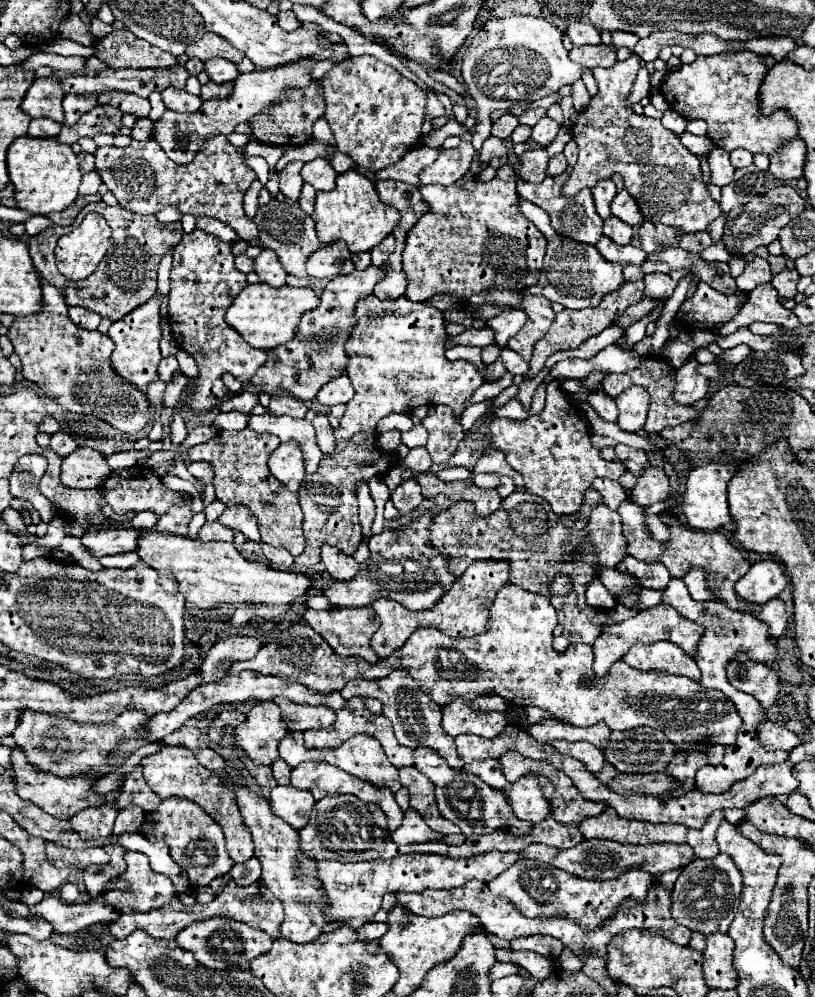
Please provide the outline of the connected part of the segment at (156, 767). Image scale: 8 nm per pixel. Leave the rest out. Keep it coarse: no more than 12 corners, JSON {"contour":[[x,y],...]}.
{"contour":[[183,746],[141,760],[159,798],[183,796],[223,828],[235,862],[253,856],[235,794]]}

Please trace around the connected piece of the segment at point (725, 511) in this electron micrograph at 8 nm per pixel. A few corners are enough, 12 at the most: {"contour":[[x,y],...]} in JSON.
{"contour":[[711,462],[689,472],[687,524],[713,532],[731,526],[727,484],[735,464]]}

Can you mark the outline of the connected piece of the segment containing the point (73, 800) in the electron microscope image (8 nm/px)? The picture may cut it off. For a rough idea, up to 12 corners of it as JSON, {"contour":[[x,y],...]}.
{"contour":[[11,748],[15,790],[47,814],[69,820],[83,808],[115,804],[101,796],[103,774],[59,778]]}

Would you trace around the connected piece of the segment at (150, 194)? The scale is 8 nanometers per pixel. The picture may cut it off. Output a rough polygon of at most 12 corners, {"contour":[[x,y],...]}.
{"contour":[[209,138],[187,166],[153,140],[97,148],[121,208],[217,218],[243,240],[255,172]]}

